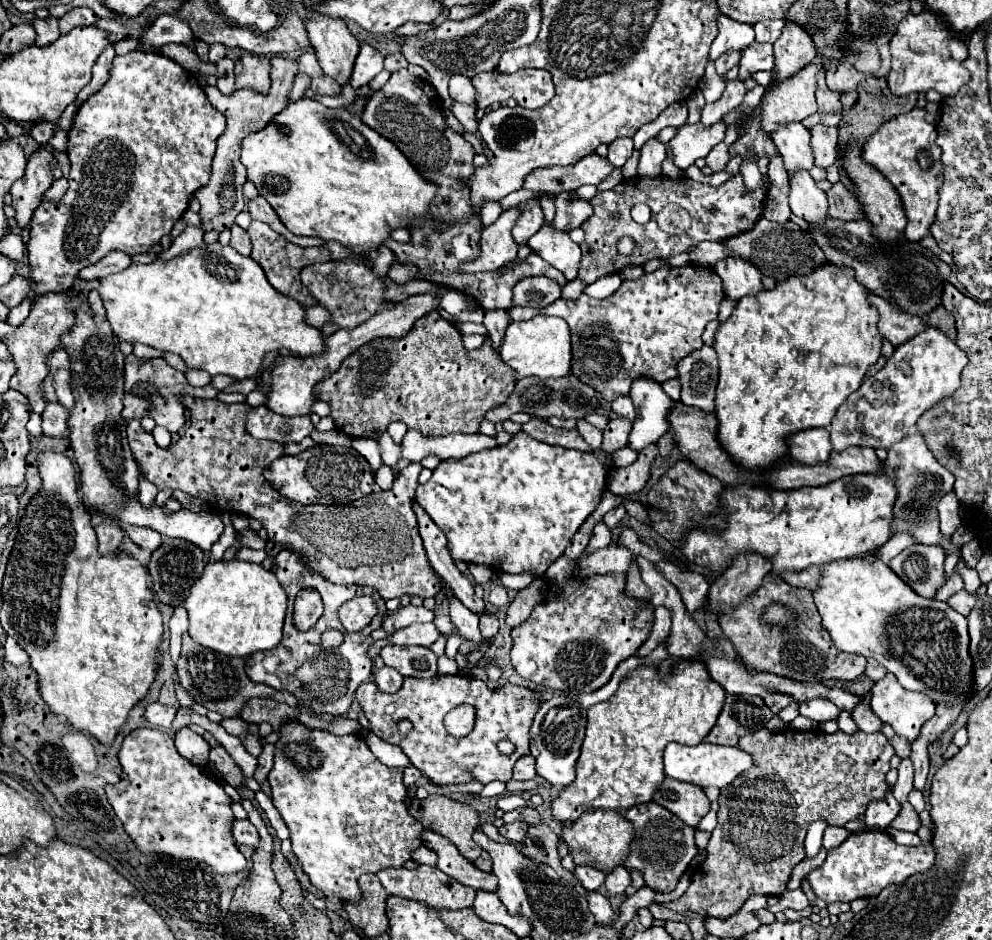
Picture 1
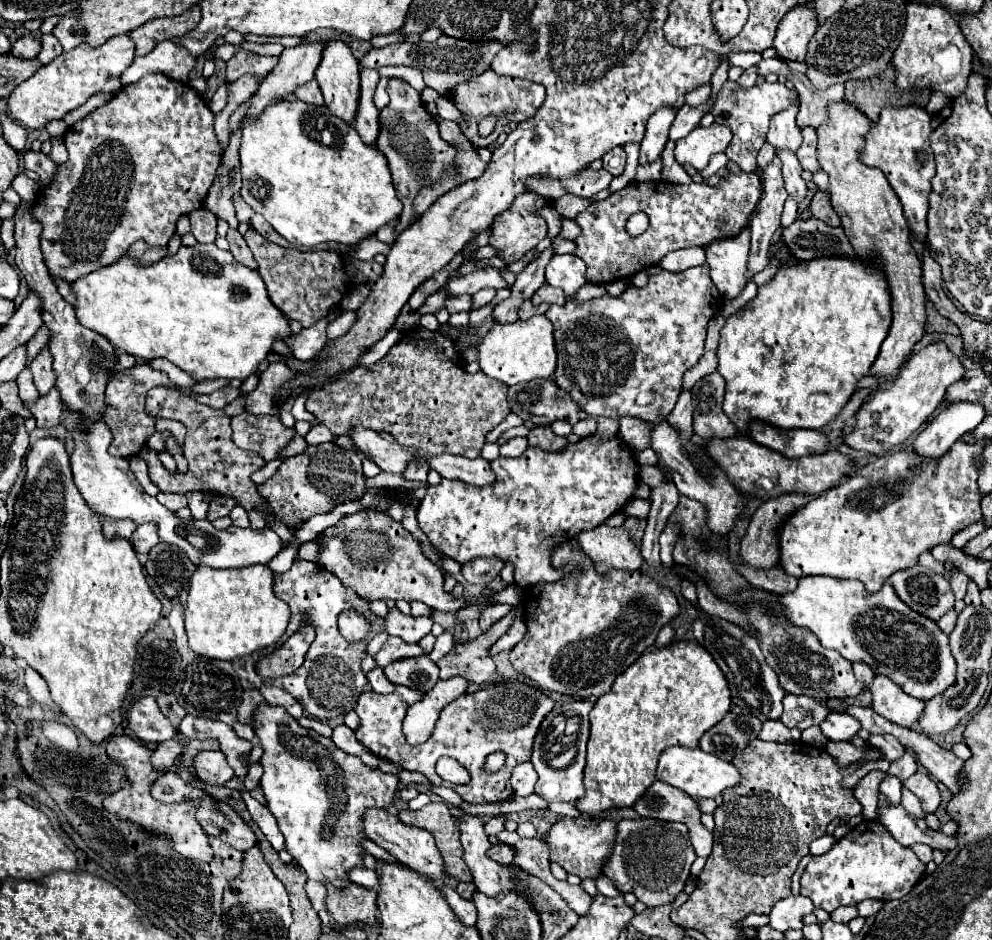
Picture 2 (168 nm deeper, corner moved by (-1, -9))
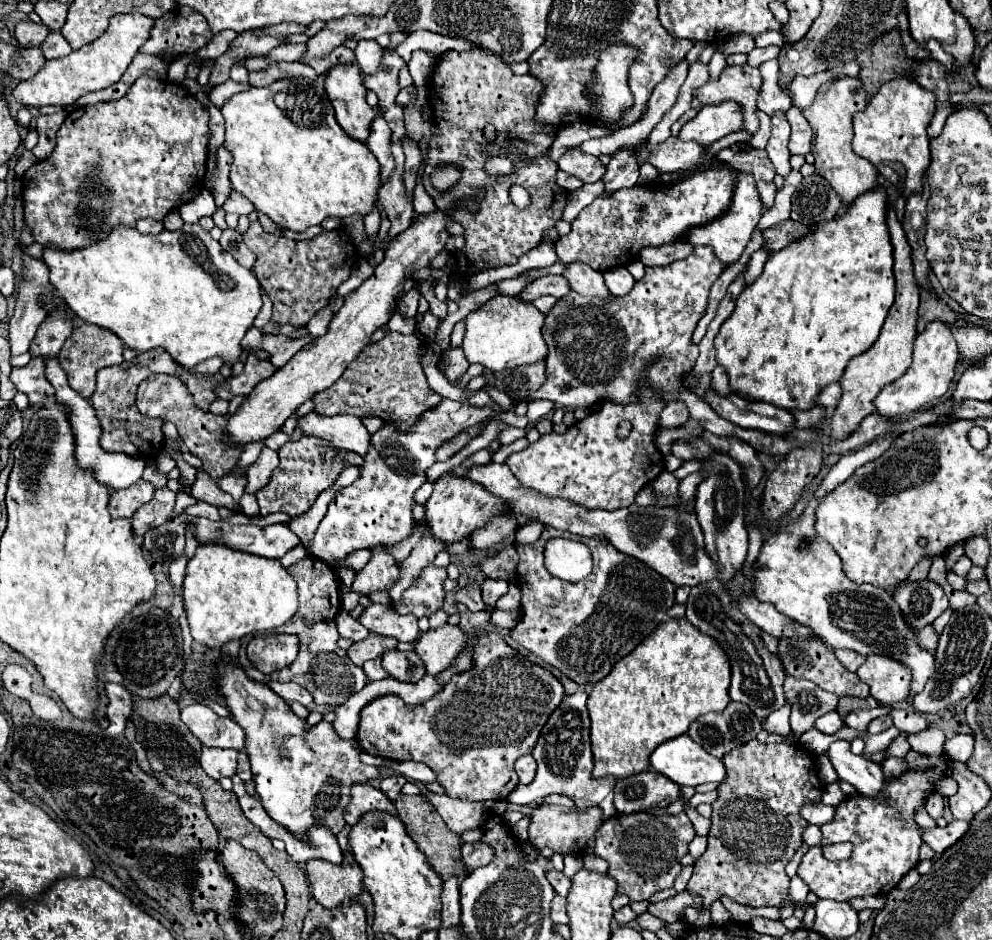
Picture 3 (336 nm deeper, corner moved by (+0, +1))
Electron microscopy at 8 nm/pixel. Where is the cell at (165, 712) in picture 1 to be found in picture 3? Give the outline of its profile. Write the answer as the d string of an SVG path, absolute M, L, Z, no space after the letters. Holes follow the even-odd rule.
M105 683L105 693L109 697L107 703L109 727L105 731L111 735L119 735L123 733L125 721L131 715L131 693L119 683Z

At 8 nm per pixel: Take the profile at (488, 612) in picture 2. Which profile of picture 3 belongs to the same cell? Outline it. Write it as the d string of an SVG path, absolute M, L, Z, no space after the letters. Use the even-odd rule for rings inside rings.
M485 579L481 583L481 593L483 593L483 601L489 607L495 607L497 599L507 591L507 581L505 579Z

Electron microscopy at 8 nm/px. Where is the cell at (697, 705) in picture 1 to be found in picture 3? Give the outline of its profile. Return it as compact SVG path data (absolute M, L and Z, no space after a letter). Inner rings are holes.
M669 619L661 623L647 639L639 643L639 647L635 647L635 651L623 657L605 679L593 685L593 691L587 699L595 759L593 777L615 775L617 779L623 779L649 769L649 757L657 745L687 733L687 727L699 715L709 711L723 711L723 707L727 707L731 701L727 695L729 681L731 667L727 663L727 655L719 643L715 643L715 639L703 635L695 625L687 623L687 619Z

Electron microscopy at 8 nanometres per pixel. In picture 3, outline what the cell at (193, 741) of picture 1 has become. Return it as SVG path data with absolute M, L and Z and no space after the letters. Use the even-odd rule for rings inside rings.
M203 747L201 753L201 767L203 771L219 781L223 777L233 777L237 767L237 751L235 749L217 749L217 747Z

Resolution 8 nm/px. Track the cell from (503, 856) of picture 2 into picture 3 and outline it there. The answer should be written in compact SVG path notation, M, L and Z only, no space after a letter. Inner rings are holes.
M481 841L463 843L463 845L461 845L461 861L463 861L463 865L465 865L467 871L473 871L473 869L477 869L477 867L487 865L491 859L493 859L491 847L487 847L487 845L481 843Z

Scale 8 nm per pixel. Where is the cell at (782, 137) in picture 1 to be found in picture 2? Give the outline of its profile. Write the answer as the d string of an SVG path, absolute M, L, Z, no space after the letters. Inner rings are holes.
M786 109L784 113L778 113L770 121L770 131L768 131L768 143L774 145L776 149L790 149L798 151L802 145L802 133L796 125L796 113L798 109Z

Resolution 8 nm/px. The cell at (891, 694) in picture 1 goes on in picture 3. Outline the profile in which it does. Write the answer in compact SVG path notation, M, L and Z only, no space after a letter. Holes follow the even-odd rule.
M867 655L865 663L857 669L857 675L869 685L871 697L883 705L901 703L909 695L909 667L887 655Z

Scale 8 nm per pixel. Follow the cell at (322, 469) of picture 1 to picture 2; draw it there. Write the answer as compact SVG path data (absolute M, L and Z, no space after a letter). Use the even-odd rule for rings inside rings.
M322 443L310 445L304 453L288 457L268 481L258 485L258 491L272 505L272 511L282 523L296 525L308 521L318 513L330 513L334 511L334 507L358 499L364 493L364 481L366 477L362 473L360 455L338 447L336 443ZM338 459L344 469L330 467L336 465Z

